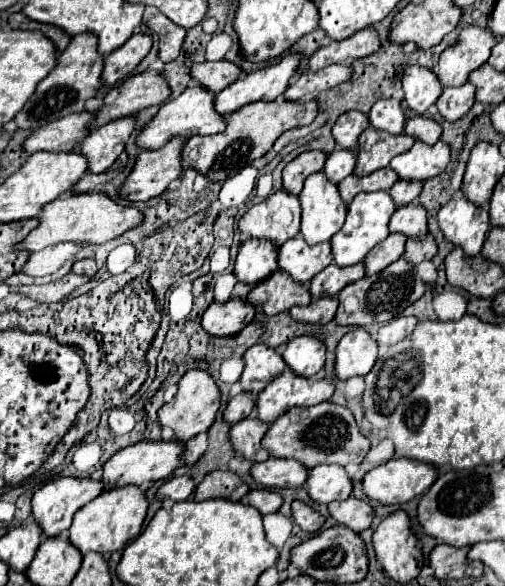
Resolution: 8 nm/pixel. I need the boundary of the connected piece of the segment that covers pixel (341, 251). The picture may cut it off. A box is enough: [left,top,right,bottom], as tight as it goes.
[331,190,397,266]

